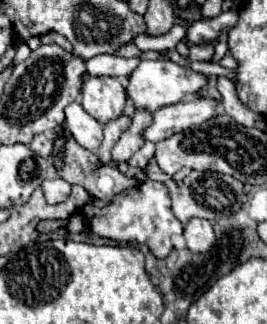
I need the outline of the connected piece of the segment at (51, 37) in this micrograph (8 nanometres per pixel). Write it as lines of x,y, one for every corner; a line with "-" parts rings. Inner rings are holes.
47,32
47,34
39,36
39,38
41,38
43,44
59,44
63,50
69,50
69,52
71,52
71,44
69,44
69,40
67,40
65,36
57,34
57,32

